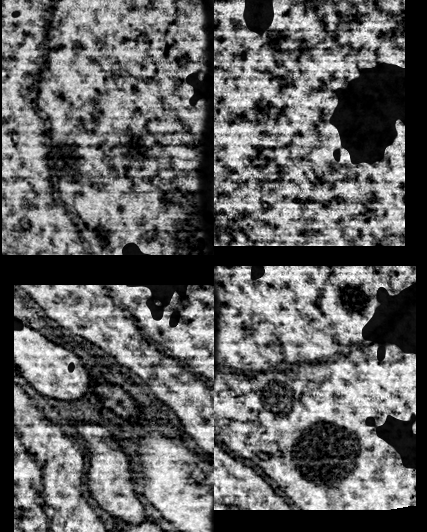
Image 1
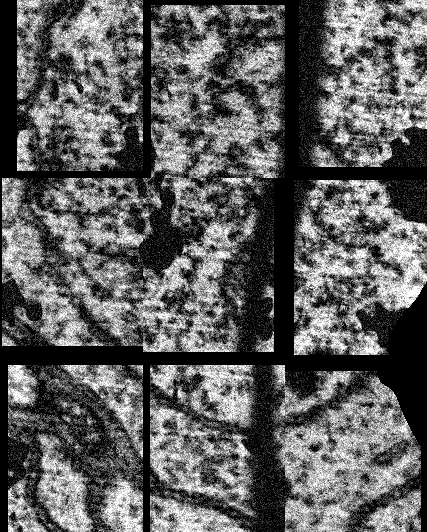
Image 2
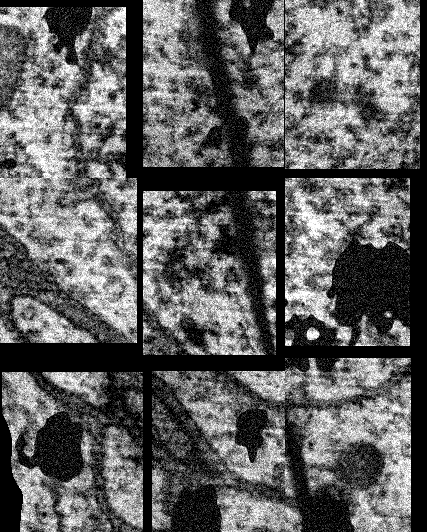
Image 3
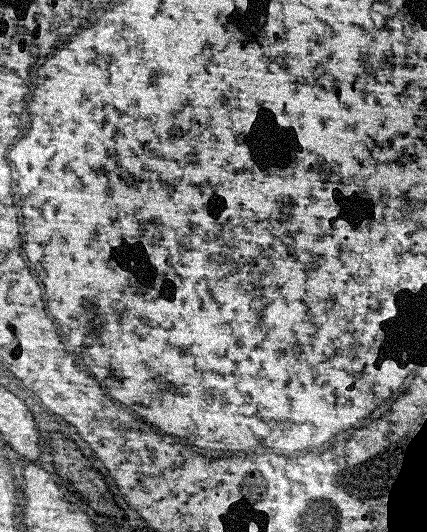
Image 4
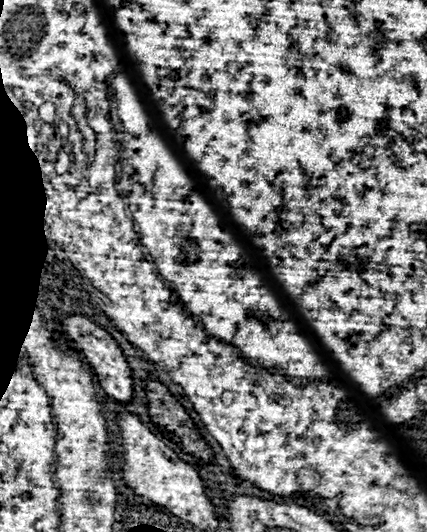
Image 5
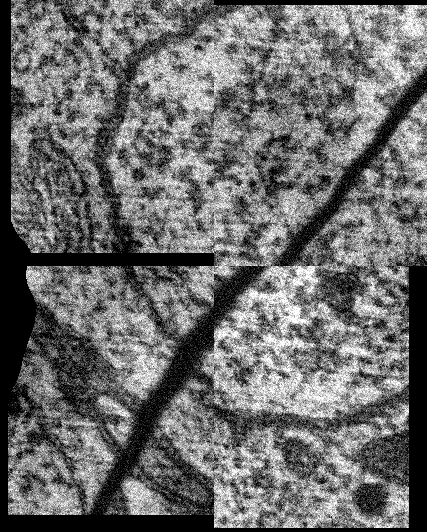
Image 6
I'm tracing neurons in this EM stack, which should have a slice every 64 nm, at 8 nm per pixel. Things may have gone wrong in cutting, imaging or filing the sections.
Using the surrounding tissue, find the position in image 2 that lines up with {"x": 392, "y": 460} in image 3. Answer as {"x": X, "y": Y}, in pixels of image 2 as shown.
{"x": 307, "y": 486}

